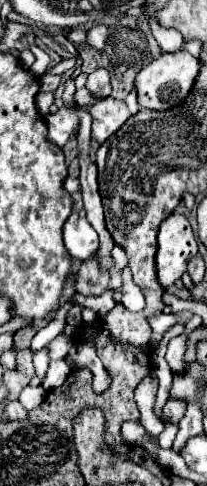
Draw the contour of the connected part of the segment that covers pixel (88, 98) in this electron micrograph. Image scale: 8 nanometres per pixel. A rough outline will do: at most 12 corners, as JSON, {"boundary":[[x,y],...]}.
{"boundary":[[85,87],[78,89],[74,102],[78,106],[91,106],[95,97]]}

